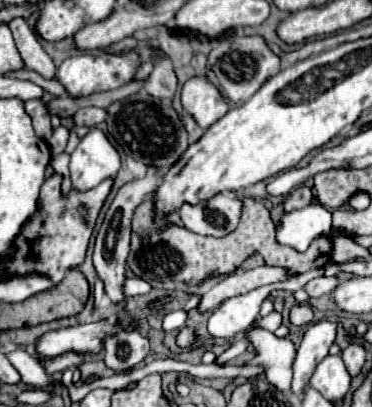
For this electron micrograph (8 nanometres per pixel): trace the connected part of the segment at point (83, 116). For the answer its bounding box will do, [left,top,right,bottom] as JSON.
[74,107,108,127]

